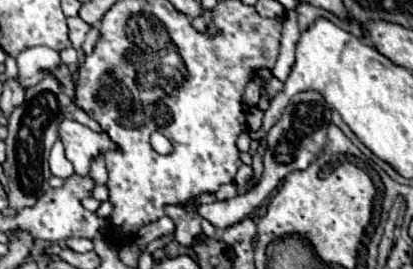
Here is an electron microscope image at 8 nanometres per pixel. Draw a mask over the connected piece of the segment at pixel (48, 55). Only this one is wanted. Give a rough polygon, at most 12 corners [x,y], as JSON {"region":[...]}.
{"region":[[34,46],[16,58],[22,86],[34,86],[40,70],[60,64],[56,50]]}

